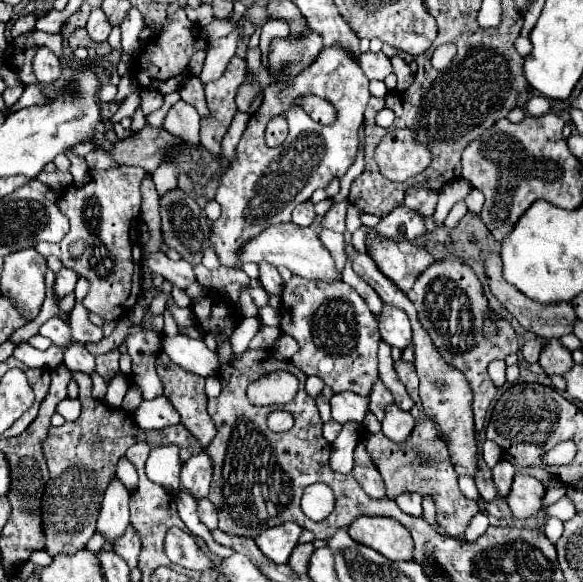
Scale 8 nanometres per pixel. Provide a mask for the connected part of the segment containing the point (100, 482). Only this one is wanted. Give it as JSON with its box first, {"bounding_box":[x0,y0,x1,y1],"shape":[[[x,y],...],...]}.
{"bounding_box":[43,373,203,555],"shape":[[[75,373],[75,379],[79,385],[79,401],[83,405],[79,419],[73,423],[65,423],[63,427],[49,427],[47,439],[43,441],[43,455],[51,471],[51,479],[47,483],[49,501],[45,501],[43,507],[43,527],[49,555],[73,555],[81,551],[93,537],[105,489],[115,477],[117,461],[131,445],[139,441],[149,445],[177,445],[181,463],[185,463],[191,455],[203,451],[201,443],[189,433],[185,425],[179,423],[159,431],[145,431],[137,427],[133,415],[125,413],[123,409],[115,411],[103,401],[93,399],[89,375]]]}

